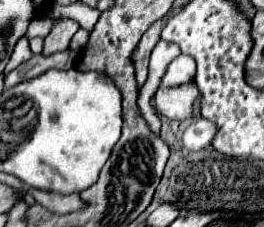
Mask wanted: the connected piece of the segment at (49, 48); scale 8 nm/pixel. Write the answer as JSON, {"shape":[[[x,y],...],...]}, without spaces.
{"shape":[[[59,17],[51,29],[51,33],[45,37],[45,45],[43,45],[43,53],[51,55],[57,51],[65,51],[69,47],[71,37],[75,35],[75,31],[79,29],[79,23],[75,19],[69,17]]]}

